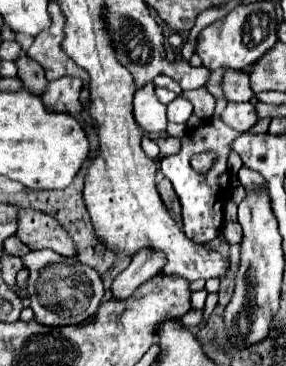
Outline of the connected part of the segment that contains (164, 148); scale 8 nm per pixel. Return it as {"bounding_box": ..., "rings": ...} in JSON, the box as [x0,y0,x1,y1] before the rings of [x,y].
{"bounding_box":[150,134,180,158],"rings":[[[150,134],[150,138],[160,146],[160,158],[176,154],[180,150],[180,138],[172,138],[168,134]]]}

